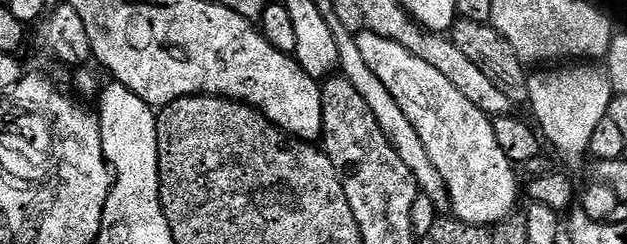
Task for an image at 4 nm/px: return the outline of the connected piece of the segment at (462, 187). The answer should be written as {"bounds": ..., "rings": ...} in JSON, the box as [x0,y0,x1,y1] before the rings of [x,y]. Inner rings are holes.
{"bounds":[356,31,518,225],"rings":[[[371,31],[357,32],[356,38],[365,64],[376,73],[385,88],[391,91],[396,104],[400,105],[400,109],[407,114],[419,133],[432,163],[440,171],[450,194],[450,211],[466,225],[503,222],[509,216],[506,214],[518,203],[518,179],[514,176],[515,164],[504,157],[504,149],[500,149],[496,141],[491,116],[476,109],[476,105],[472,105],[472,101],[468,101],[468,97],[464,97],[464,93],[460,93],[460,89],[456,89],[456,85],[452,85],[452,81],[448,81],[440,69],[434,69],[428,65],[428,61],[410,53],[404,45]]]}

